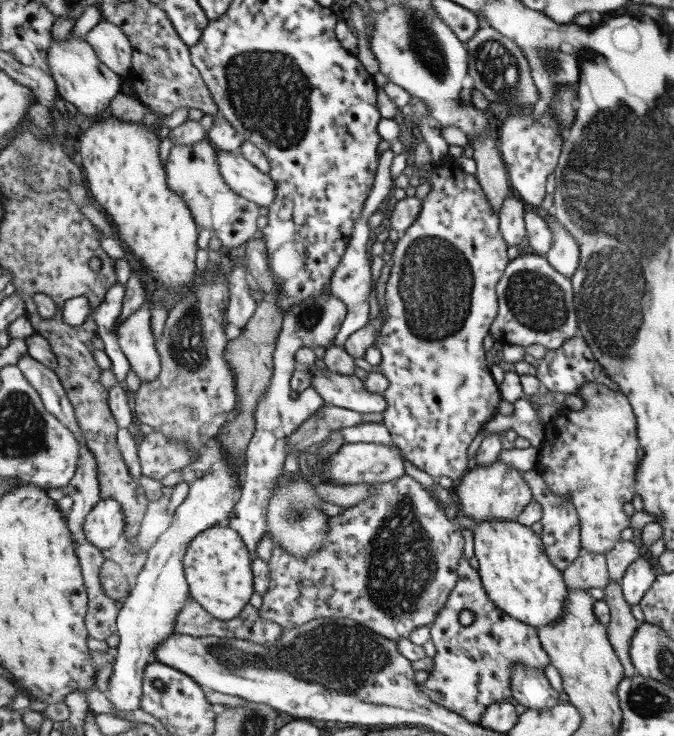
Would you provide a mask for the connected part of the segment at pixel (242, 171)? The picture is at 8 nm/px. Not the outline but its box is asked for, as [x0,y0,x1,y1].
[219,151,277,208]

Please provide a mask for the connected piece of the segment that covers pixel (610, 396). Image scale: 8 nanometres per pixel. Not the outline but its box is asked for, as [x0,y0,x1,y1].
[535,381,639,556]

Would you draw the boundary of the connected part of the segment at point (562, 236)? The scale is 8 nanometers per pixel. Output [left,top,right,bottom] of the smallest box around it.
[543,211,581,277]

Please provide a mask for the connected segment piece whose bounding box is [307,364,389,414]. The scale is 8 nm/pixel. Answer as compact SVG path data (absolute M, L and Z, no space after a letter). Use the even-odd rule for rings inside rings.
M313 364L309 370L311 387L319 393L327 405L348 408L357 412L385 412L388 400L382 393L367 389L365 381L355 375L342 375L319 369Z

